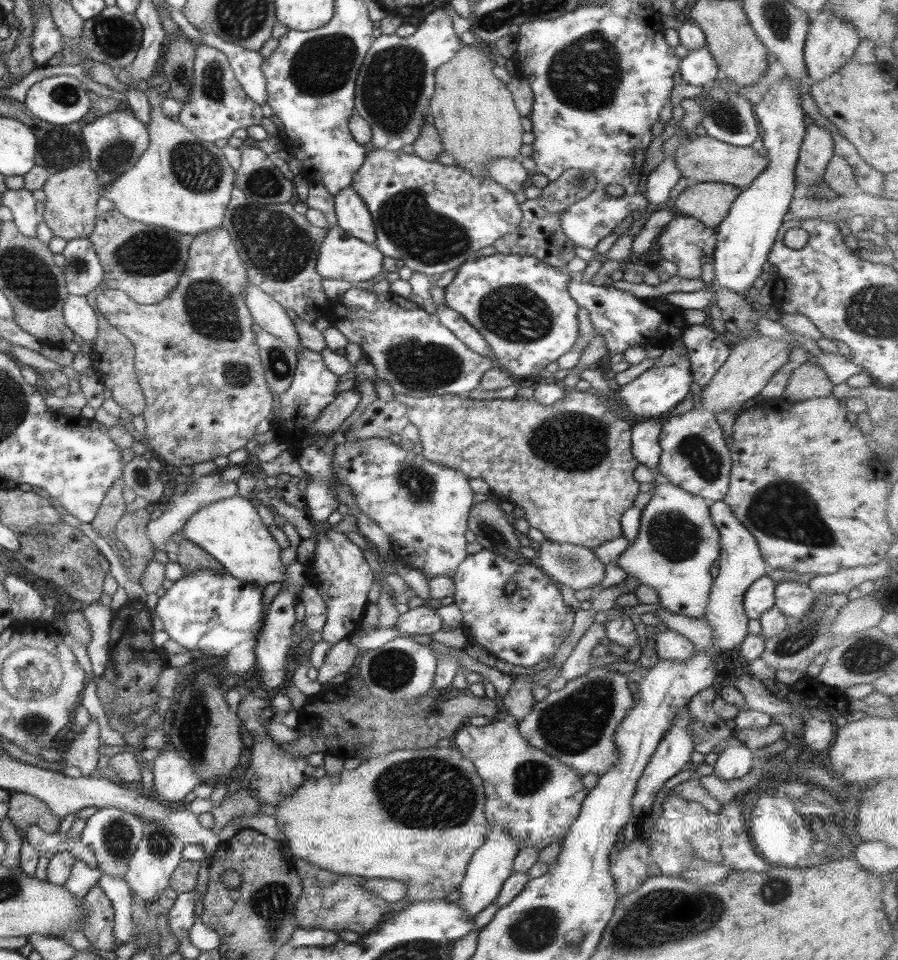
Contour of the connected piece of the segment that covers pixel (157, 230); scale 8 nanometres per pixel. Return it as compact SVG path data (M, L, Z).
M115 208L97 212L94 221L88 239L102 268L102 282L95 287L95 294L105 289L122 290L137 304L148 305L157 304L174 290L188 259L191 235L129 220Z

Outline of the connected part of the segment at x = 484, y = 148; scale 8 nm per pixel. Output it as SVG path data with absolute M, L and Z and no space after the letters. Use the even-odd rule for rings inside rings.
M465 44L449 61L435 69L434 91L429 102L428 113L433 117L433 126L439 135L441 147L445 154L451 154L455 166L467 171L473 177L487 176L485 163L495 157L519 158L521 134L523 130L519 121L520 114L515 108L511 93L506 83L493 75L493 57L483 51Z

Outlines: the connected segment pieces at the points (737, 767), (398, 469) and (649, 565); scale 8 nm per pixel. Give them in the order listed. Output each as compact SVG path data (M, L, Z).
M733 734L721 745L723 749L717 754L717 759L712 764L712 774L721 780L733 780L733 778L745 776L755 764L754 752L735 739Z
M389 437L363 438L355 442L338 441L333 450L332 475L349 488L355 498L355 508L381 528L390 540L390 550L398 562L418 570L429 581L435 576L451 578L457 565L467 558L465 536L467 514L473 505L469 479L447 466L438 466L420 454L405 452Z
M658 481L651 488L650 500L641 510L635 540L629 543L616 559L615 563L625 571L626 575L635 576L639 584L655 589L661 610L688 618L703 618L713 582L713 578L709 575L709 568L713 560L717 560L719 556L719 531L709 518L708 505L709 503L703 498L689 494L669 481Z

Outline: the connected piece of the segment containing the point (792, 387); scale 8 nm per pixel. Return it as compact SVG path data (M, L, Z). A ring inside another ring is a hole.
M804 363L791 371L781 399L794 404L814 397L827 397L832 394L832 386L818 365Z

